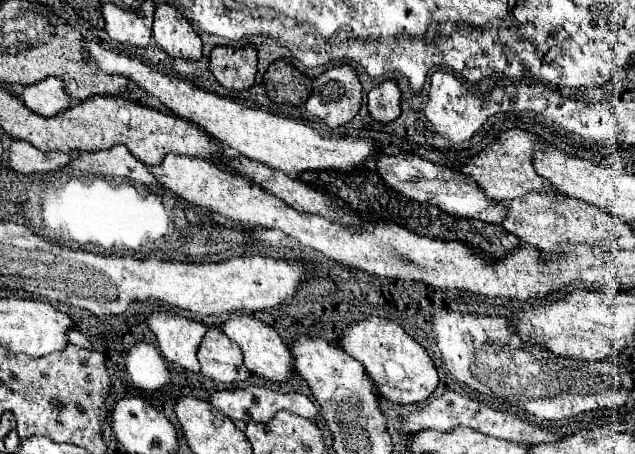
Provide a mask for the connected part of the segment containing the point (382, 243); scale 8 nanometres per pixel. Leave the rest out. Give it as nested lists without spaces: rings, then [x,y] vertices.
[[[166,154],[160,166],[146,166],[152,176],[176,196],[184,198],[190,204],[200,208],[214,210],[230,220],[248,222],[264,228],[278,228],[286,236],[300,240],[304,246],[322,252],[328,258],[334,258],[340,264],[354,266],[366,270],[370,274],[416,280],[428,286],[438,288],[458,288],[468,290],[480,296],[500,296],[514,300],[528,298],[544,298],[548,294],[566,294],[584,286],[586,290],[602,292],[604,286],[612,288],[614,276],[610,276],[610,254],[594,250],[590,246],[572,246],[564,256],[544,254],[534,246],[522,244],[518,250],[508,254],[506,258],[492,262],[478,254],[474,254],[462,242],[438,242],[432,238],[422,238],[410,234],[410,230],[402,230],[402,226],[386,224],[386,222],[366,222],[364,232],[352,232],[350,228],[338,226],[334,222],[326,222],[322,216],[300,214],[294,208],[282,204],[278,198],[268,194],[256,184],[250,184],[238,176],[226,174],[212,166],[208,160]]]

